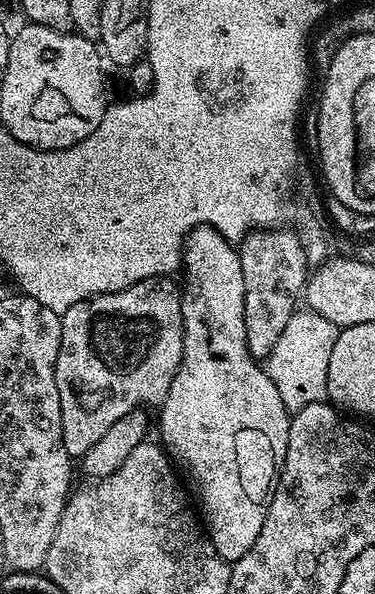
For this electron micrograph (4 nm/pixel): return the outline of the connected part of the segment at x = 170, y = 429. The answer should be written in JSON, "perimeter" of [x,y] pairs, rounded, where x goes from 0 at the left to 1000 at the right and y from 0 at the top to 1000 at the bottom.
{"perimeter":[[[557,379],[517,382],[491,399],[491,423],[485,428],[488,460],[491,473],[485,471],[485,492],[480,497],[485,551],[491,552],[485,604],[475,611],[475,625],[453,645],[453,658],[440,665],[421,689],[421,694],[427,694],[429,736],[424,741],[432,744],[451,771],[464,778],[477,801],[496,811],[509,835],[515,838],[523,835],[533,842],[528,864],[549,886],[555,906],[571,914],[571,928],[581,928],[581,934],[592,934],[597,944],[616,948],[645,941],[645,934],[656,934],[656,928],[667,928],[667,921],[677,921],[677,907],[688,907],[688,901],[699,894],[699,880],[709,874],[709,860],[715,859],[715,842],[763,773],[773,690],[752,678],[752,665],[741,665],[741,652],[731,652],[731,645],[720,638],[707,616],[688,611],[685,603],[675,601],[669,591],[661,589],[661,579],[656,577],[656,483],[645,483],[645,443],[640,441],[632,414],[621,407],[605,406],[571,382]]]}

